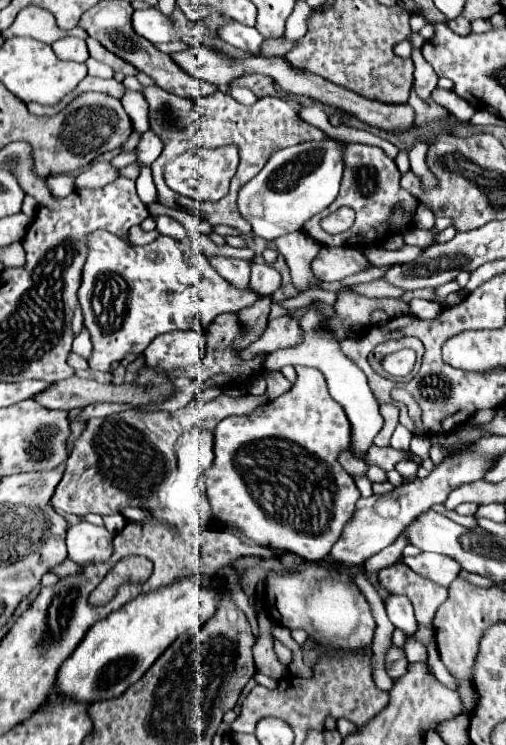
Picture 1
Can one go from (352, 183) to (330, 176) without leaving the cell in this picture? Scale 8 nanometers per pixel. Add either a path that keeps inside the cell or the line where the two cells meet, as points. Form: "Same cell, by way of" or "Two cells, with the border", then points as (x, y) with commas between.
Two cells, with the border (303, 229), (303, 226), (313, 216), (326, 210), (337, 199), (344, 172), (343, 142)

